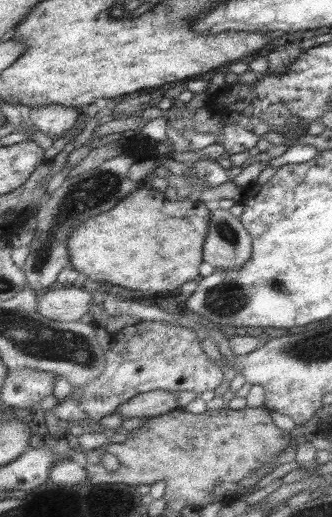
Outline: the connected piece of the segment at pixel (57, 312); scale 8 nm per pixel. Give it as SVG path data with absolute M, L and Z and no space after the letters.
M79 285L51 287L36 298L36 313L51 321L76 322L88 312L92 297Z

